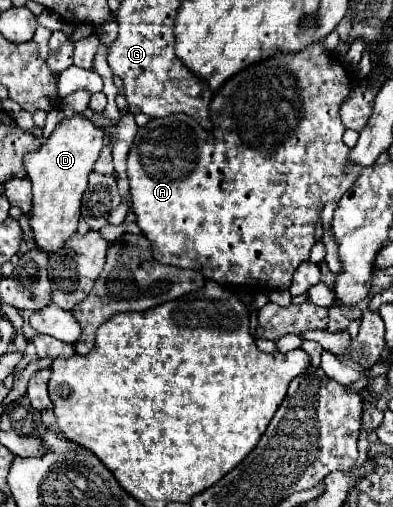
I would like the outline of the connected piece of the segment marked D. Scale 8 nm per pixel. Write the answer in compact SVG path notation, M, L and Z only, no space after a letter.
M81 115L69 117L57 125L53 135L35 153L27 153L23 159L29 181L33 183L33 207L29 211L29 227L37 249L45 253L59 251L65 241L77 231L81 217L81 197L87 189L87 175L103 147L103 131Z

